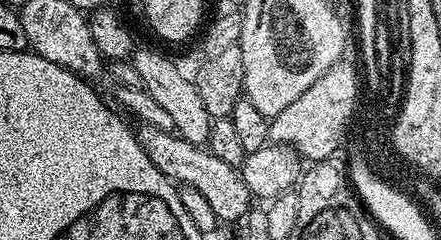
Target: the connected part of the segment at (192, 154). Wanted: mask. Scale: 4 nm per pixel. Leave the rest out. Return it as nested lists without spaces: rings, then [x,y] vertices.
[[[140,124],[137,136],[145,155],[149,155],[149,159],[153,159],[155,166],[170,181],[179,185],[197,187],[197,191],[201,191],[201,195],[205,195],[209,207],[213,207],[213,215],[220,222],[242,222],[247,212],[253,208],[253,198],[249,187],[245,187],[242,172],[236,166],[225,163],[225,159],[213,155],[204,146],[189,143],[174,132],[166,133],[152,125]]]

